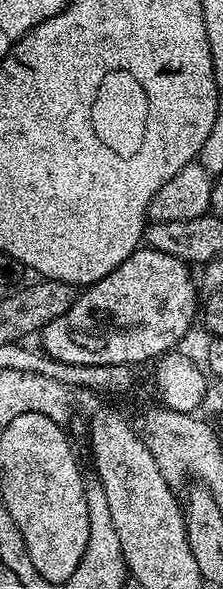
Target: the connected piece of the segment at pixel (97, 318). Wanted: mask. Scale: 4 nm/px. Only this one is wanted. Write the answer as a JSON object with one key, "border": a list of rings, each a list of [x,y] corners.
{"border":[[[147,246],[135,250],[109,276],[86,287],[76,297],[69,312],[46,326],[41,332],[43,352],[71,366],[137,366],[141,362],[161,358],[178,347],[197,318],[199,290],[189,270],[188,263],[168,253],[157,252]]]}

